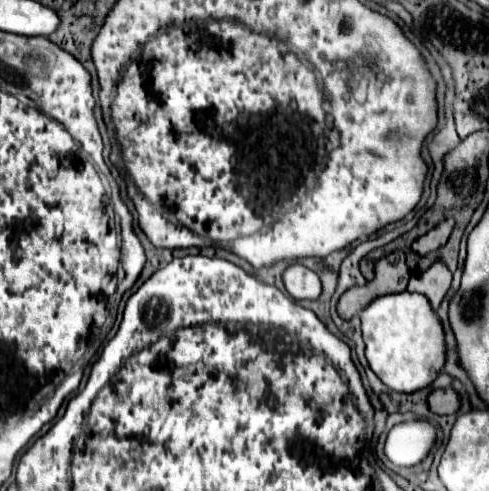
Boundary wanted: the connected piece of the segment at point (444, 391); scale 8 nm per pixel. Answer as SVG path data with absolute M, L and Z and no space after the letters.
M438 388L432 390L428 396L428 408L434 414L454 414L460 406L460 400L454 390L450 388Z

